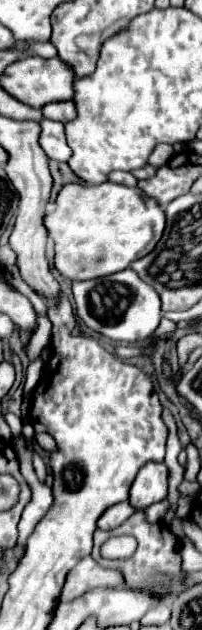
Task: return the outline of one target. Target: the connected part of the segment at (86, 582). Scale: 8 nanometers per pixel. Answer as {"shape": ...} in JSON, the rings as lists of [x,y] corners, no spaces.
{"shape":[[[85,556],[69,574],[61,592],[61,602],[73,600],[97,586],[119,586],[123,584],[123,574],[119,570],[101,568],[91,556]]]}

